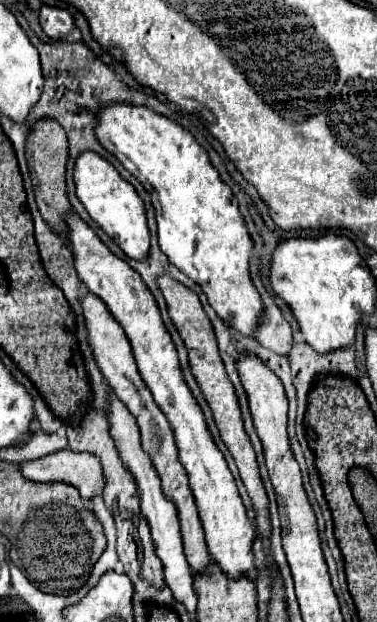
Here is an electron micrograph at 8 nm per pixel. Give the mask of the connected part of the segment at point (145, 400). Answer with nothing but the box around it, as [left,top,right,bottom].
[80,291,210,571]

